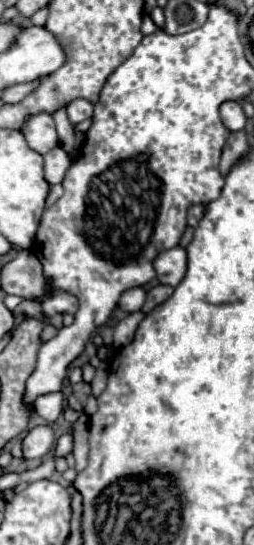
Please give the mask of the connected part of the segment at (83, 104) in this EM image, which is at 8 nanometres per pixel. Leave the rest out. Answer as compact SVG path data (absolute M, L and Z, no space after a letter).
M73 100L67 106L67 116L69 116L69 122L75 126L93 116L93 104L87 100Z

